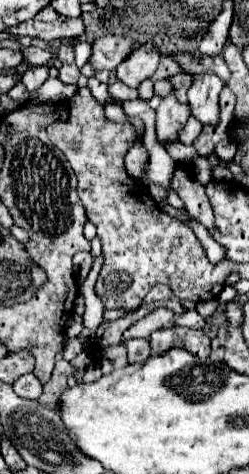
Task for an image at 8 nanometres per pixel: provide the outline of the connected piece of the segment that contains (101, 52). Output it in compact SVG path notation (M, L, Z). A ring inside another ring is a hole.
M102 36L98 40L94 40L92 44L92 56L90 56L90 64L94 68L94 72L98 70L114 70L124 58L126 54L130 54L132 50L132 40L126 36Z

